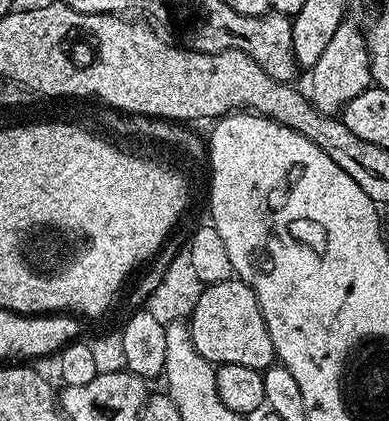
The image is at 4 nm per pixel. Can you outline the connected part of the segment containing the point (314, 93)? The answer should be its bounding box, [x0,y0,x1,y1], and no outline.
[308,22,373,114]

